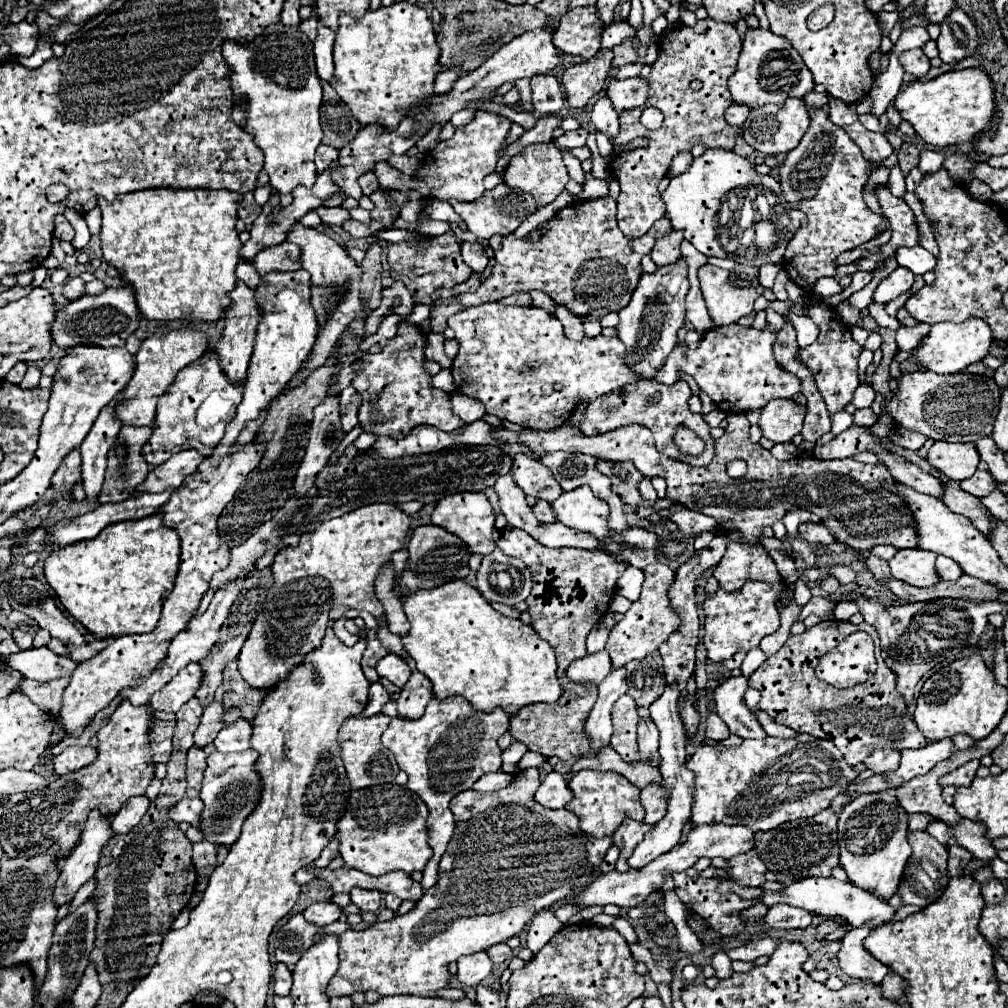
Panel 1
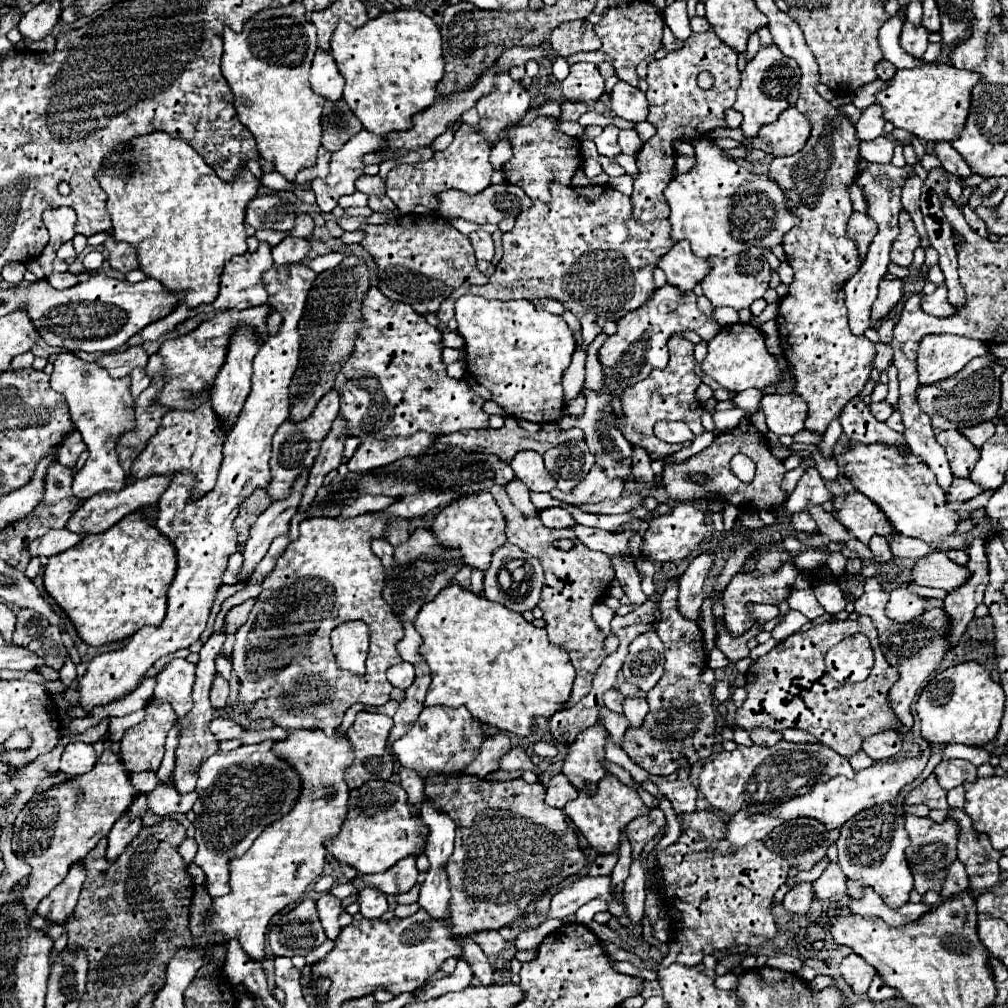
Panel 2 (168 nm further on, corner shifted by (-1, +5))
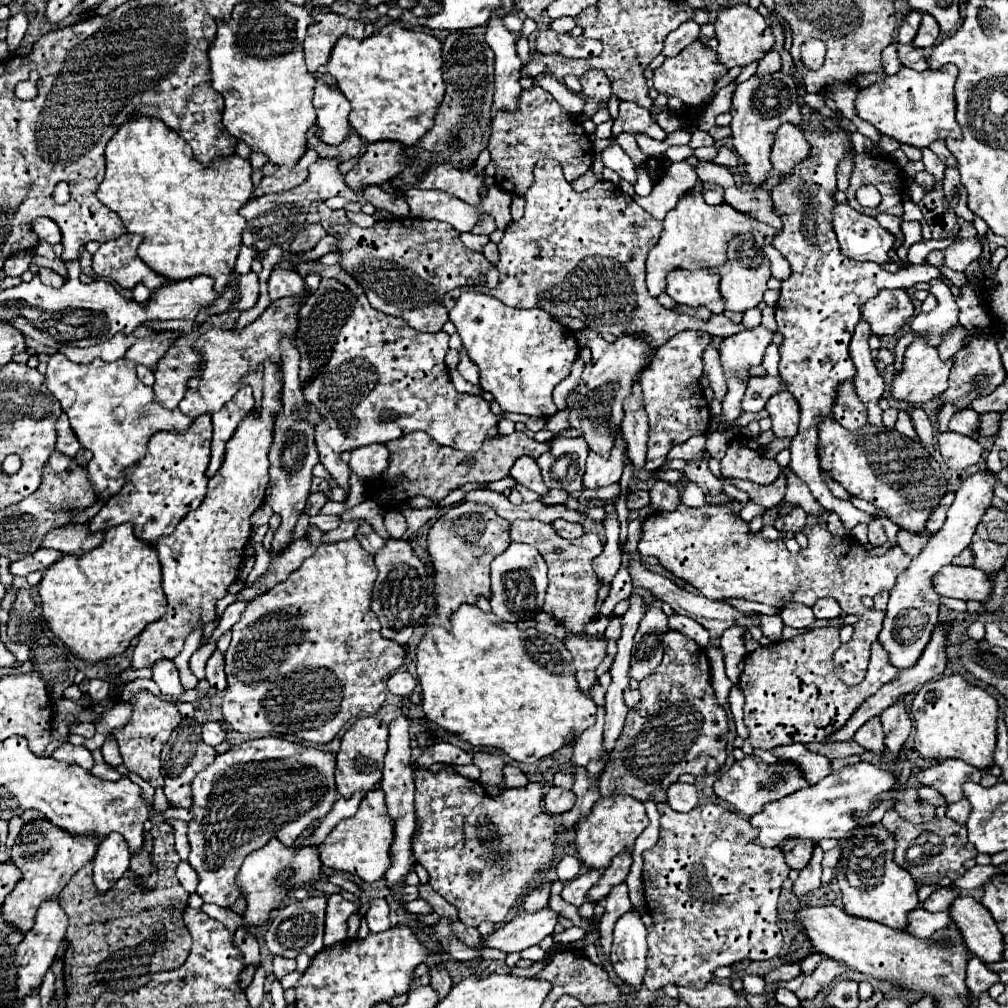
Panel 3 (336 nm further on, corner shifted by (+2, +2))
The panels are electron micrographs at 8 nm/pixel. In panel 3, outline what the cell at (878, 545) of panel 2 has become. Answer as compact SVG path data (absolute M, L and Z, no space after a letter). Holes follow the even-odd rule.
M874 520L874 522L868 524L868 538L870 538L872 546L882 546L886 542L884 528L882 528L882 524L878 520Z

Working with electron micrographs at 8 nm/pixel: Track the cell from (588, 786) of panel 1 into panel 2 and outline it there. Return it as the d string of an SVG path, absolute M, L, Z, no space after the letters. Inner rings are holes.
M605 775L599 781L599 787L597 787L595 795L583 795L583 791L579 791L579 797L575 801L567 803L563 811L575 823L575 827L585 835L589 845L599 855L615 853L619 849L619 845L621 845L621 833L627 827L627 823L633 821L635 817L641 817L641 815L649 813L649 809L641 801L639 793L629 789L627 785L623 785L613 775Z

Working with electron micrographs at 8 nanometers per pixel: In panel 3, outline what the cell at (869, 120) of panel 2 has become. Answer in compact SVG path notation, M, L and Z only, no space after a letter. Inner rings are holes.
M854 132L852 134L852 146L854 146L854 152L864 152L864 150L872 150L872 140L862 136L860 132Z

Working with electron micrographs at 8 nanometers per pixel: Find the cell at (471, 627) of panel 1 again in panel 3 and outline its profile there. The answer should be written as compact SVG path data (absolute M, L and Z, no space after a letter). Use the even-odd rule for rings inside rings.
M472 604L460 606L450 616L450 624L450 630L430 628L416 646L416 672L428 720L446 732L456 732L472 746L502 748L510 758L526 764L534 764L566 746L570 730L582 734L596 724L596 704L588 694L578 690L572 654L558 638L542 634L536 628L520 630L516 624L502 622L496 614L482 612Z

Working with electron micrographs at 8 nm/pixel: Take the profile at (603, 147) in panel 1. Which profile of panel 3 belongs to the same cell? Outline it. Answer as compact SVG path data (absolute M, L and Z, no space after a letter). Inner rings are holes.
M636 168L636 184L634 184L634 192L640 196L648 196L652 192L652 182L648 178L648 172L644 168Z

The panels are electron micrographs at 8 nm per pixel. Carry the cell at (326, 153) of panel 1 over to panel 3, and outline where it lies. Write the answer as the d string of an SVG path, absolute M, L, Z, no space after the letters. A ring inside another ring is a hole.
M308 148L308 152L298 160L298 164L296 164L292 170L288 170L288 168L278 168L276 174L264 176L262 182L260 182L260 186L254 190L254 196L290 190L290 188L302 184L302 182L308 178L308 166L314 164L316 160L320 160L320 156L316 154L316 150Z

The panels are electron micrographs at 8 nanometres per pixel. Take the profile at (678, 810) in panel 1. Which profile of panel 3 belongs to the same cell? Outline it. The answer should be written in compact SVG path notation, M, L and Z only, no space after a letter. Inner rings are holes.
M630 910L616 922L610 960L616 974L636 990L642 984L646 970L646 950L646 926L642 924L640 914Z

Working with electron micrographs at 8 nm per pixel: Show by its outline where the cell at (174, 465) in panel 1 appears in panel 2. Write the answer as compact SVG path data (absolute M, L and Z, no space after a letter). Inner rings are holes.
M159 475L159 477L139 479L139 481L135 481L135 483L127 485L127 487L123 487L121 491L115 491L115 493L95 495L95 497L91 497L91 499L87 499L87 501L79 507L79 511L75 511L75 515L67 521L67 527L65 527L65 529L73 531L73 533L83 533L83 535L87 535L87 533L103 533L103 531L107 531L109 527L113 527L117 521L121 521L125 515L135 513L135 511L141 509L141 507L147 507L147 505L157 503L157 499L165 493L165 489L169 487L169 483L171 483L171 475L167 475L167 477L161 477L161 475Z

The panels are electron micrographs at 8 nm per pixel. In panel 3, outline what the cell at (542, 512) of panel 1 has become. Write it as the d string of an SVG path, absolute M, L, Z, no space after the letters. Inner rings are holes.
M554 520L552 522L552 528L562 536L562 538L568 538L568 540L574 540L578 536L584 534L582 526L580 524L572 524L572 522L566 522L566 520Z

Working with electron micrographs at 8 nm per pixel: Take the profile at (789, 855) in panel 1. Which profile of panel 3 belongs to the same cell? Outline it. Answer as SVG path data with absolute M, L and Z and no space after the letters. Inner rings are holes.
M790 838L788 842L782 842L778 848L782 850L784 860L790 868L802 870L812 858L812 850L816 848L816 842L804 842L802 838Z

